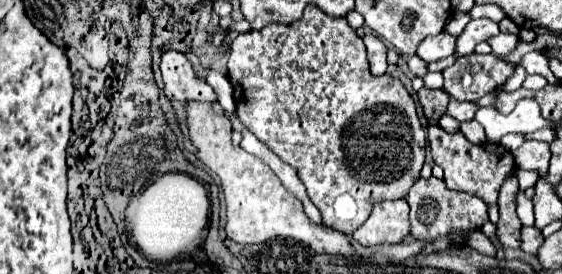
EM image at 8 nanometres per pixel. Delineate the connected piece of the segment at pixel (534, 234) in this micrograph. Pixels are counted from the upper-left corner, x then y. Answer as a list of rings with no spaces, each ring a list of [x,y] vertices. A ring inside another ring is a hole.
[[[521,228],[521,250],[529,254],[537,254],[539,246],[543,244],[543,234],[537,228]]]

